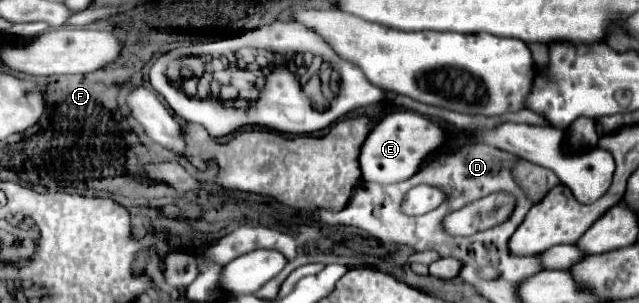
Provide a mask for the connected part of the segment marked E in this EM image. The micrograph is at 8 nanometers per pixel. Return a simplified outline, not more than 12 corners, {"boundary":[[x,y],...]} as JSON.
{"boundary":[[393,111],[369,131],[361,175],[405,181],[445,143],[437,123]]}

